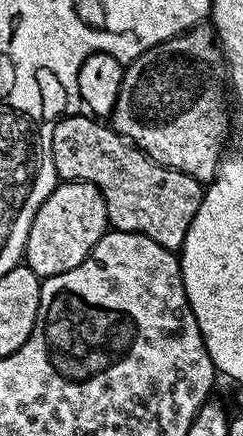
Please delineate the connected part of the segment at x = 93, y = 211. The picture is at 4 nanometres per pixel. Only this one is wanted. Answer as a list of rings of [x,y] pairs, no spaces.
[[[61,181],[38,208],[30,224],[23,261],[41,280],[70,272],[70,268],[78,268],[86,260],[94,244],[109,229],[106,200],[100,189],[89,182]]]

